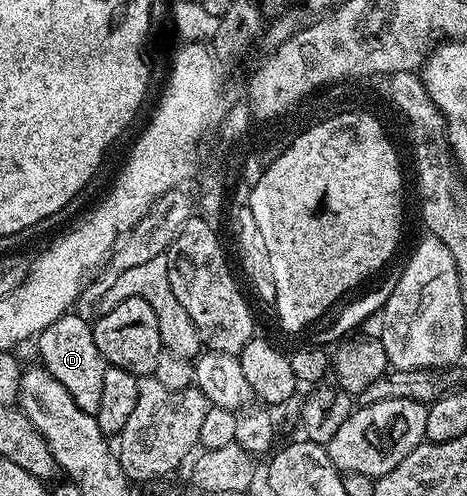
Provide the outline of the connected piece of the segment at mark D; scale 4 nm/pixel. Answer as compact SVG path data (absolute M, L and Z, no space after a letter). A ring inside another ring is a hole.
M67 314L56 318L52 326L48 326L36 337L38 356L42 359L39 361L46 367L48 374L52 374L52 378L56 378L56 382L60 382L60 386L64 386L68 394L72 394L72 402L76 402L80 410L96 414L100 410L104 370L108 365L100 350L96 350L91 321L74 315Z

